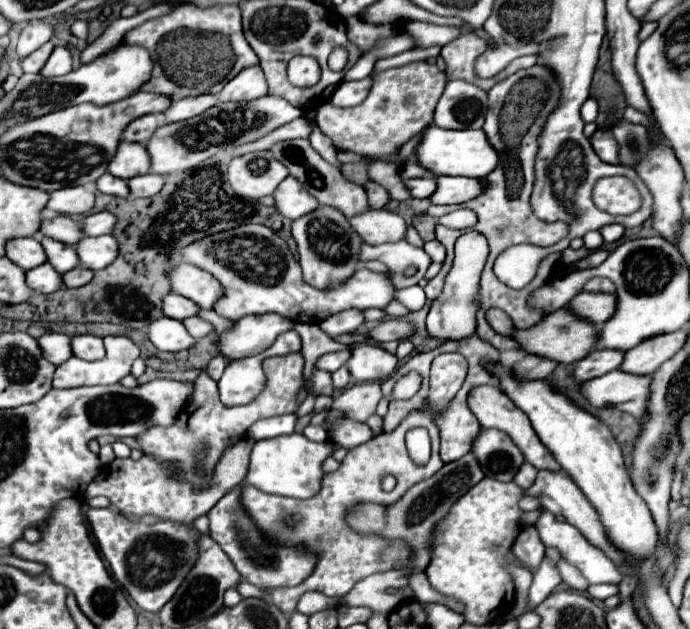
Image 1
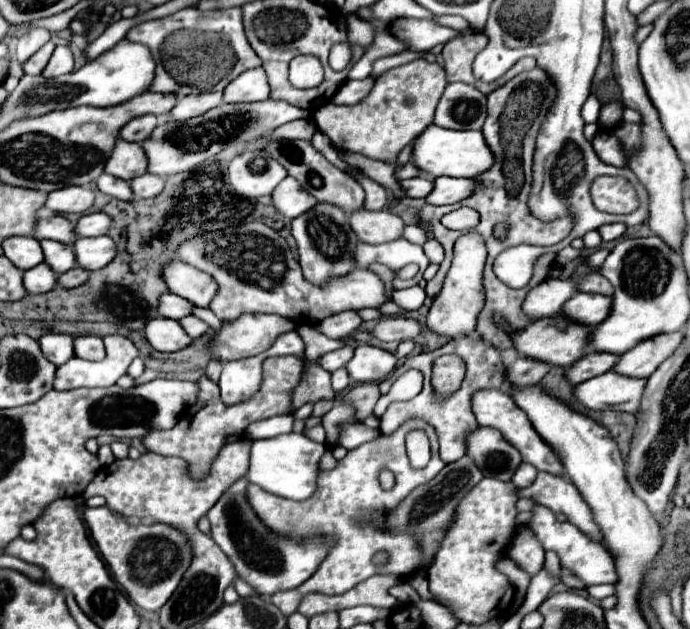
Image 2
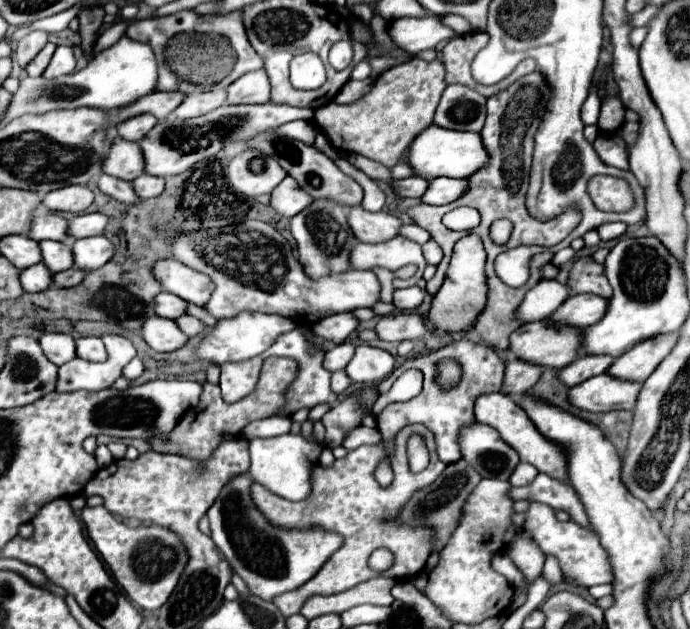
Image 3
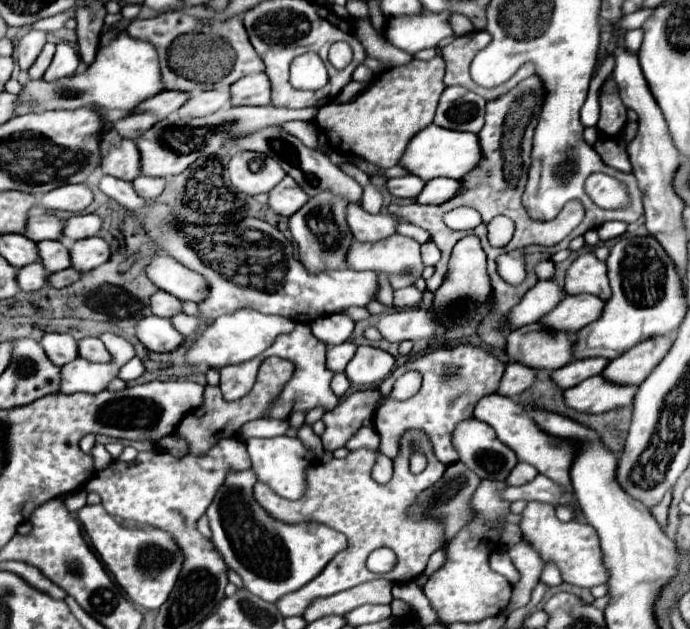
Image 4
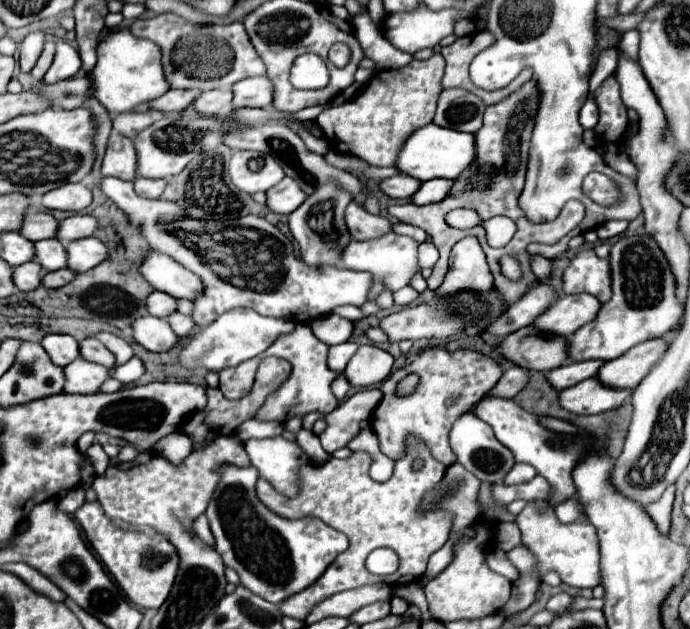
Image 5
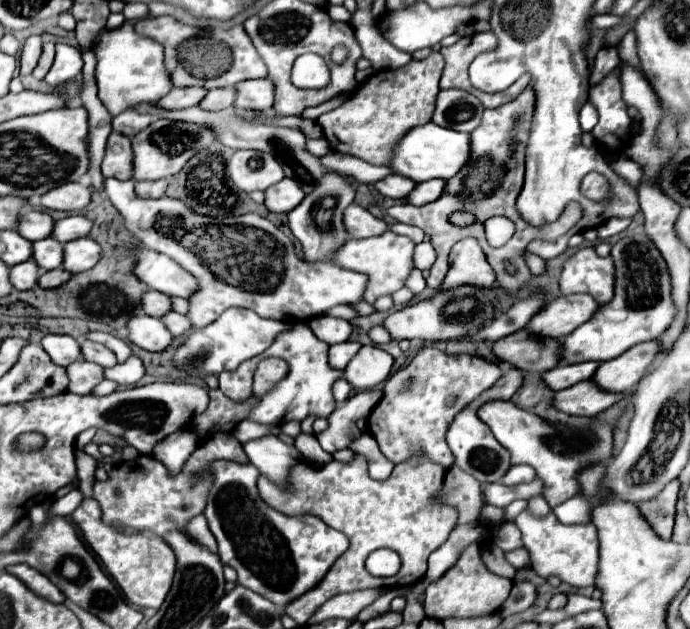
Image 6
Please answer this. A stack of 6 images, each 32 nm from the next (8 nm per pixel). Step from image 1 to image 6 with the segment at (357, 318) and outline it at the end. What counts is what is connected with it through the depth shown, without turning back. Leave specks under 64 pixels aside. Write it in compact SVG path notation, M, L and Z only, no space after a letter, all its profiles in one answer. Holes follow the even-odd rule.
M318 316L318 318L312 318L308 322L308 326L312 328L314 336L318 336L322 342L326 344L340 344L340 342L346 342L350 332L352 332L352 326L348 320L340 320L340 318L328 318L328 316Z

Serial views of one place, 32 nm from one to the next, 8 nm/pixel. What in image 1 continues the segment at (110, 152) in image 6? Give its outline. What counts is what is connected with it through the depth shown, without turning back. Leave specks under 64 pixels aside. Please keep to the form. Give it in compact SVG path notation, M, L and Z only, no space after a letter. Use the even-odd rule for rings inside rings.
M120 142L114 158L108 164L108 172L112 176L130 180L140 174L150 172L150 156L146 154L144 144L130 144L130 142Z

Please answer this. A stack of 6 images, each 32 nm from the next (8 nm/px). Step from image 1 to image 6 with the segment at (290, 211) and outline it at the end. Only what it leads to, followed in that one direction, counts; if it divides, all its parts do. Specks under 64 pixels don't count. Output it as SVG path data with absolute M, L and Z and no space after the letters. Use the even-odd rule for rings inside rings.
M284 178L282 182L270 186L264 194L266 194L264 206L270 212L288 212L294 206L298 206L298 202L302 202L304 198L304 192L292 178Z

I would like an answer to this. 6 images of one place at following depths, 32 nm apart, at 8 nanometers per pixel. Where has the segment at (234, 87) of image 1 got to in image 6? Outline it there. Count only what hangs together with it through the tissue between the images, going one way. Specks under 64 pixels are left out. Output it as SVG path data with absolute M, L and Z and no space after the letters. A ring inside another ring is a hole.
M268 78L246 80L236 84L238 96L234 106L240 110L260 110L268 112L274 106L274 84Z

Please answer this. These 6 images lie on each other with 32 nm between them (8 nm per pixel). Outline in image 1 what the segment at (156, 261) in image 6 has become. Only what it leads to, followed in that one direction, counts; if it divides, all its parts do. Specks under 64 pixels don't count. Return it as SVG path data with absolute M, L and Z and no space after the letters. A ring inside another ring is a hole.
M178 264L168 274L172 292L192 300L200 308L212 308L218 294L222 294L222 286L216 282L216 278L192 264Z

